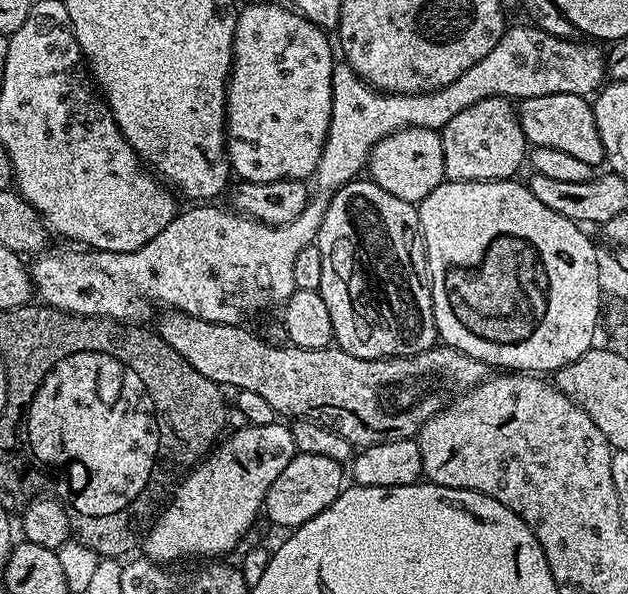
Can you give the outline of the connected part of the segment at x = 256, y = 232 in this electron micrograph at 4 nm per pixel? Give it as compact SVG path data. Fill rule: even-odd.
M525 24L526 26L511 25L509 29L502 35L502 39L496 44L496 48L492 48L492 52L488 52L488 56L484 56L484 60L476 60L476 64L472 64L472 68L468 68L468 72L464 72L459 78L454 80L452 84L442 87L441 90L427 90L424 94L388 94L381 90L375 90L369 82L365 82L363 78L358 77L354 73L354 69L349 64L335 65L334 75L332 76L332 116L330 117L330 127L328 128L328 136L326 143L322 149L322 162L318 165L316 171L316 179L318 178L318 187L313 187L310 195L310 201L306 203L304 212L300 212L300 216L296 216L296 220L286 222L282 226L269 226L263 222L257 222L252 217L249 217L241 212L235 212L233 209L221 210L220 207L214 206L218 204L194 204L191 210L183 209L181 212L175 214L174 218L168 224L168 228L164 228L164 232L160 232L160 236L156 236L152 240L148 240L148 244L144 244L140 248L136 248L132 252L108 252L107 250L92 250L89 248L70 248L74 250L53 250L47 249L45 252L39 253L32 262L32 286L38 294L43 298L41 300L47 307L53 310L63 310L66 314L79 314L81 318L117 318L119 320L134 320L137 319L137 314L145 308L146 302L159 302L160 305L166 306L162 308L169 308L170 310L178 310L181 314L191 314L200 320L208 320L209 322L223 322L224 324L232 324L233 326L241 326L249 323L249 318L254 318L257 314L262 314L265 310L270 310L273 306L281 307L286 301L294 295L294 281L292 280L292 264L296 262L296 255L300 252L300 248L311 245L318 237L318 229L324 220L324 212L328 212L328 204L332 200L334 193L342 186L347 186L348 183L355 181L359 177L358 174L363 173L364 167L369 163L370 152L374 149L374 145L385 138L386 135L394 133L395 130L402 129L403 126L419 126L420 128L428 128L429 130L441 131L442 127L448 124L448 120L452 120L452 116L457 114L466 114L477 102L482 102L485 98L518 98L517 100L525 100L528 98L535 98L536 96L552 96L553 94L580 94L583 96L590 96L595 93L603 85L604 82L604 54L603 51L598 51L596 47L589 41L578 42L579 40L571 40L569 38L557 38L543 30L537 30L532 24Z

